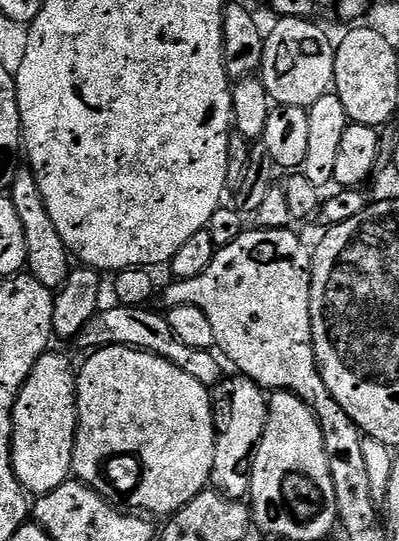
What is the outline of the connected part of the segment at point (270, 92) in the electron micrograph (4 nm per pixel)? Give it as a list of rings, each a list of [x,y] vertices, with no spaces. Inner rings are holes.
[[[284,16],[274,21],[275,29],[266,33],[263,42],[261,79],[267,95],[275,104],[314,109],[314,104],[326,92],[332,91],[335,83],[336,45],[310,19]]]

